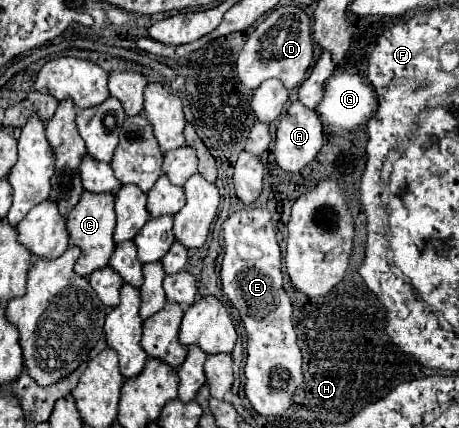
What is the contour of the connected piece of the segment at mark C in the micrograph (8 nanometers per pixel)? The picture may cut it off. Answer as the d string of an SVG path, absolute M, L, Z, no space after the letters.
M83 192L79 204L69 212L67 216L67 234L69 234L69 244L81 248L81 256L75 262L75 272L79 276L89 276L91 272L107 266L115 242L113 242L113 228L115 228L115 210L113 210L113 194L89 194Z

